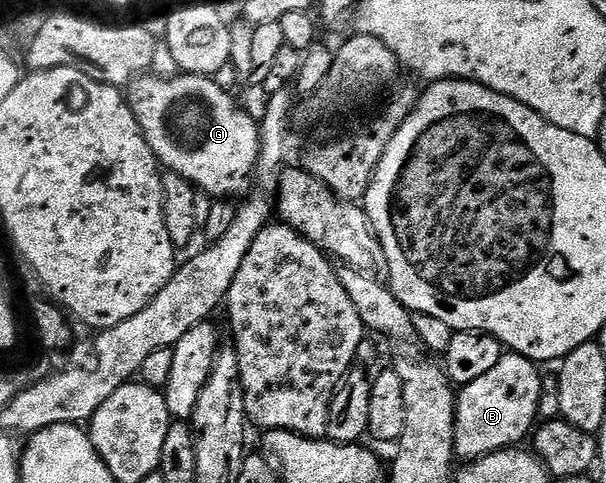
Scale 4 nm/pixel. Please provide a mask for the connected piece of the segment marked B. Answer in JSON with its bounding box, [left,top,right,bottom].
[456,352,544,460]

